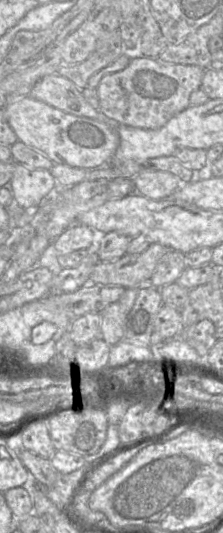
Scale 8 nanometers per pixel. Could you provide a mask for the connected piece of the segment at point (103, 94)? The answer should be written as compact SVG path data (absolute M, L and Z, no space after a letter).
M133 54L126 68L105 75L96 87L99 110L120 124L158 129L190 106L190 95L201 87L205 69L197 65L166 63L158 58Z

